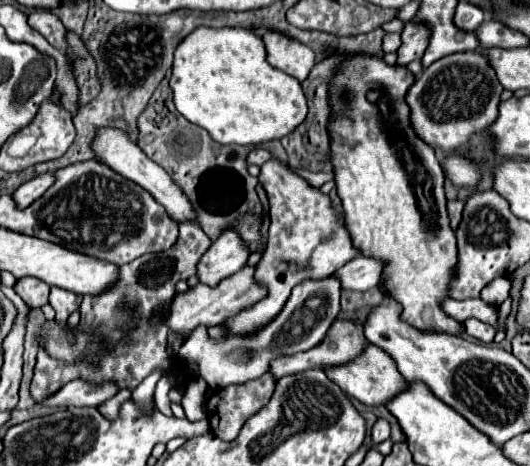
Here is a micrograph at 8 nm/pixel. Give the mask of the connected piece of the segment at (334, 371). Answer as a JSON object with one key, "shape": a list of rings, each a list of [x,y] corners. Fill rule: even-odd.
{"shape":[[[367,344],[363,348],[363,352],[357,358],[353,358],[351,362],[345,362],[345,364],[339,364],[339,366],[327,366],[325,374],[345,394],[357,398],[359,402],[363,402],[367,406],[385,404],[395,394],[399,394],[401,390],[407,388],[407,382],[401,378],[399,370],[395,370],[395,362],[391,362],[391,358],[387,358],[387,354],[381,354],[381,350],[377,346],[371,346],[371,344]]]}

